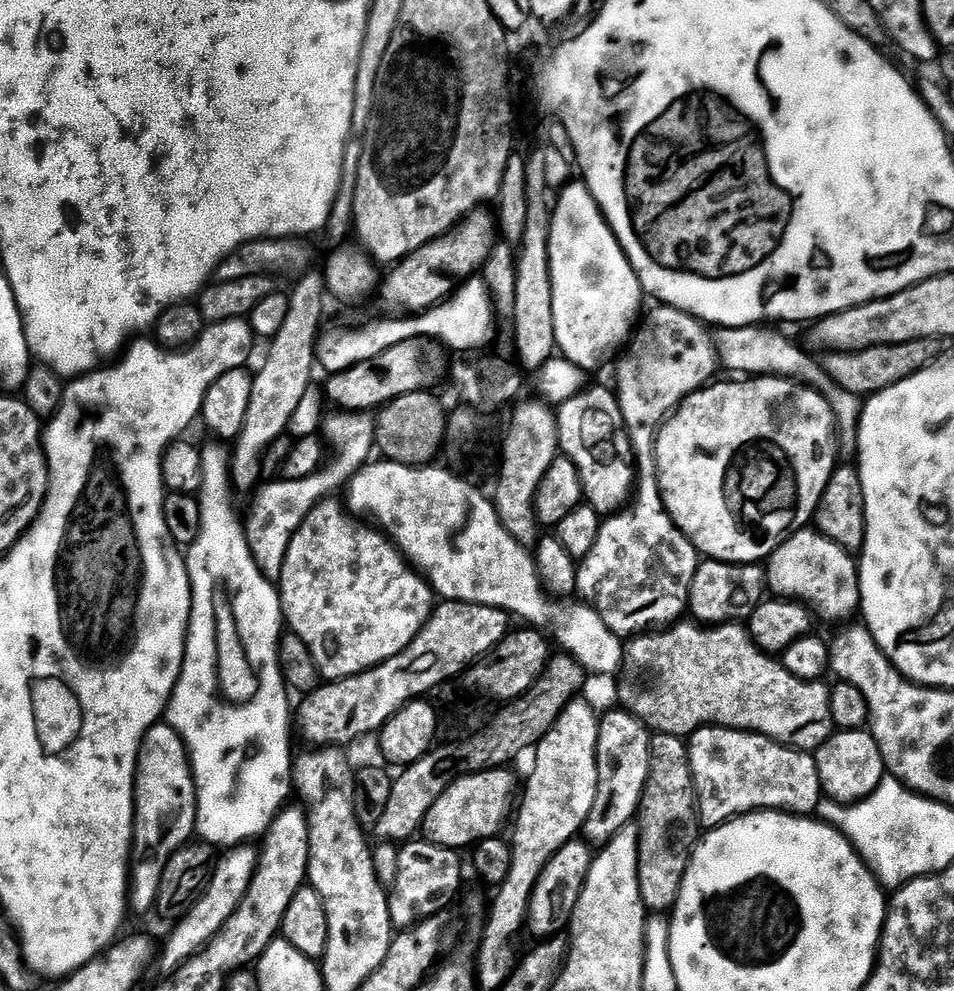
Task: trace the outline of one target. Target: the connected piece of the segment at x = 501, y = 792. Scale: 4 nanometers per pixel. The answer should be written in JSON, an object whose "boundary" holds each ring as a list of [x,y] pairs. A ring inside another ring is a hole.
{"boundary":[[[505,766],[489,772],[475,772],[472,776],[463,776],[461,780],[455,780],[446,790],[446,794],[442,794],[442,798],[438,798],[438,802],[434,802],[430,814],[424,820],[423,831],[426,833],[427,839],[431,840],[433,844],[441,844],[447,848],[468,850],[482,840],[500,836],[503,833],[504,823],[507,820],[509,823],[514,812],[512,799],[515,796],[517,799],[518,796],[518,790],[516,794],[516,776],[511,772],[512,770],[511,767]]]}

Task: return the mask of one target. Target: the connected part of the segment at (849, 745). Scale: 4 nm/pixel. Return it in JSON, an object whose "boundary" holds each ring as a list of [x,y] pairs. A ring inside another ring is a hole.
{"boundary":[[[868,730],[833,731],[832,737],[821,748],[816,749],[814,755],[823,795],[837,804],[855,804],[865,800],[884,781],[886,775],[884,755]]]}

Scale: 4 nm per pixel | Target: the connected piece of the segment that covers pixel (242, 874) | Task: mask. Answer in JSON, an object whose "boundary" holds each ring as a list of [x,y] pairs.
{"boundary":[[[237,846],[225,856],[228,857],[225,860],[223,857],[217,863],[216,873],[212,876],[212,881],[202,894],[202,898],[188,911],[188,915],[177,923],[180,925],[169,934],[168,941],[164,944],[164,953],[161,956],[159,953],[158,956],[158,964],[162,967],[179,970],[193,956],[204,951],[244,901],[244,896],[256,873],[257,849],[252,849],[252,846]]]}

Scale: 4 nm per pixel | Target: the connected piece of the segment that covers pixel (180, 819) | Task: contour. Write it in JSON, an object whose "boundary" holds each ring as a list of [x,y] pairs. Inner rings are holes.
{"boundary":[[[161,722],[156,724],[146,734],[146,738],[140,747],[138,754],[138,766],[136,767],[136,825],[132,831],[132,859],[130,861],[130,908],[134,913],[148,912],[157,907],[160,898],[160,888],[163,886],[164,875],[166,874],[166,866],[170,862],[170,858],[174,858],[174,854],[179,852],[193,839],[196,831],[196,780],[192,777],[192,763],[188,760],[188,748],[184,744],[184,739],[175,732],[169,724]]]}

